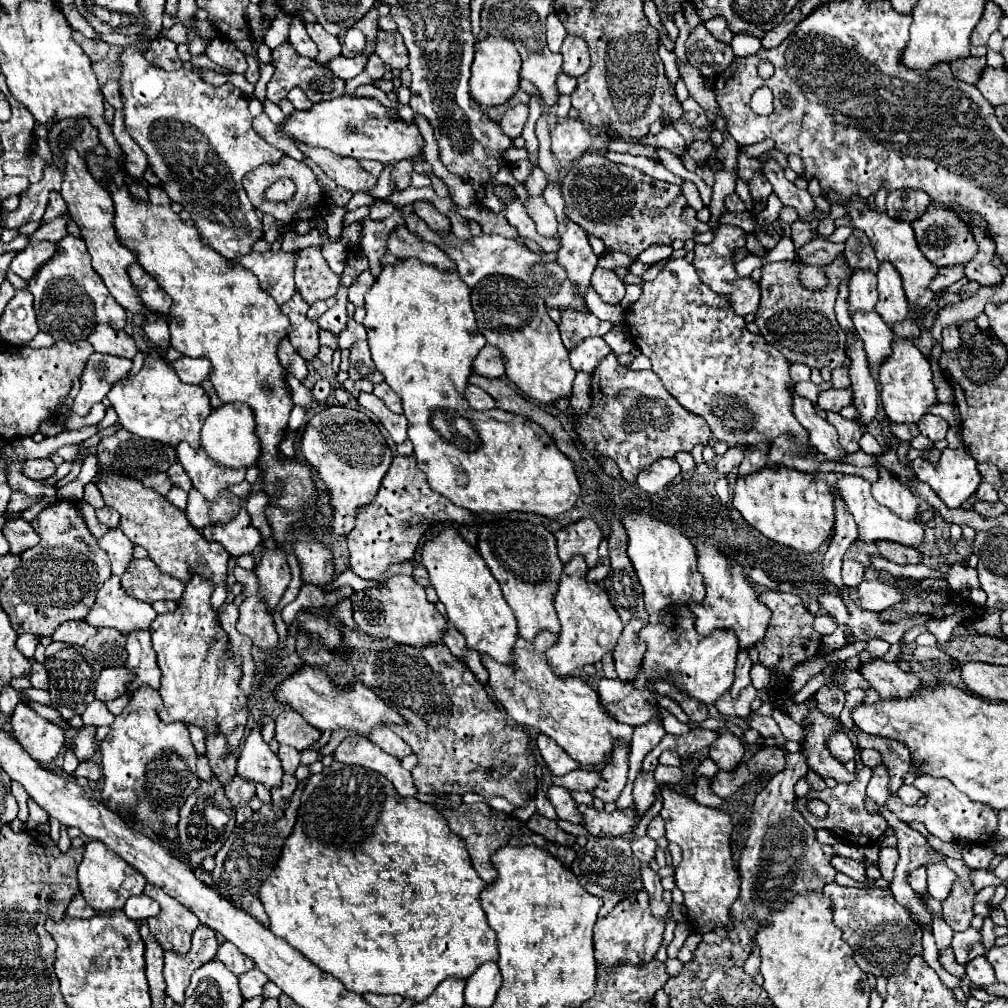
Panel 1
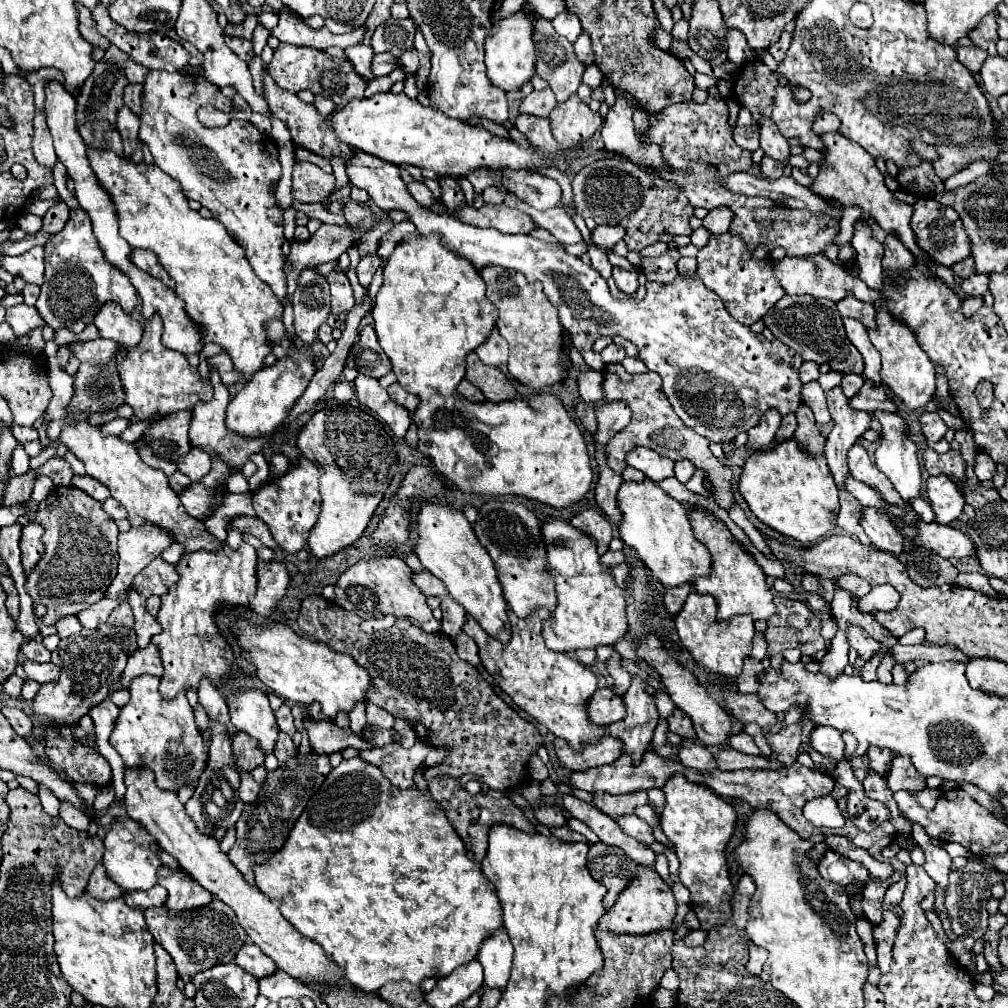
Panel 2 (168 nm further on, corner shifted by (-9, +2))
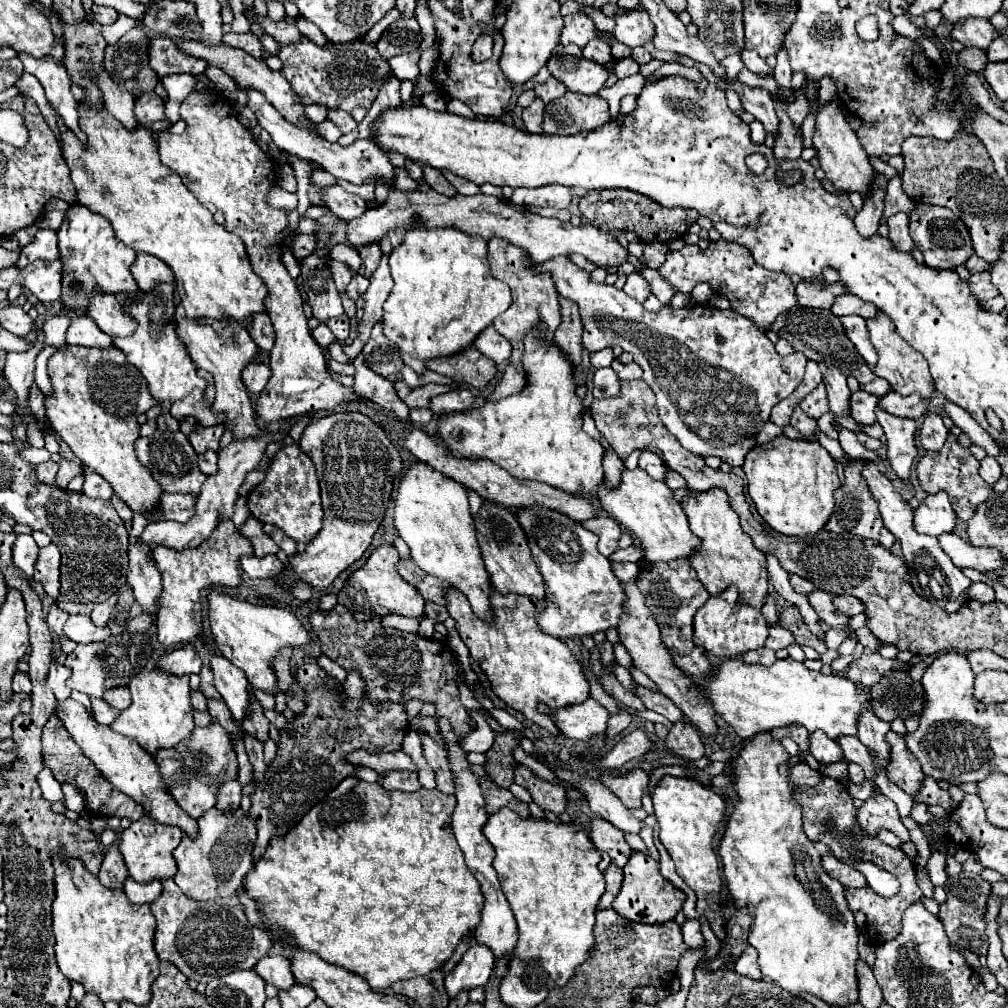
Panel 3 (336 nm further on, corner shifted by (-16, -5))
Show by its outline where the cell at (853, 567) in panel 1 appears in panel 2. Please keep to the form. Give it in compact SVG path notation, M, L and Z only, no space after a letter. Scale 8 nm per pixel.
M845 575L845 577L837 579L835 585L849 591L853 597L863 597L863 595L867 595L871 591L871 585L865 579L857 577L857 575Z

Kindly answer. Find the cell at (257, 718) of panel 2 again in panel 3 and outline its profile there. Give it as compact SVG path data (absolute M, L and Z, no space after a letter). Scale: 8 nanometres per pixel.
M214 656L210 664L214 672L214 686L222 694L226 706L232 712L232 718L236 722L244 722L250 712L252 704L252 684L248 682L246 674L240 672L232 662L228 662L224 656Z

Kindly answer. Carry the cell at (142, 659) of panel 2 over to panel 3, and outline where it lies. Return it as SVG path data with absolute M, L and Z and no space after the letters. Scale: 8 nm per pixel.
M188 644L188 646L176 648L170 654L160 656L156 662L156 668L166 674L174 674L174 676L188 676L188 674L200 672L202 662L200 662L200 656L194 650L194 646Z

